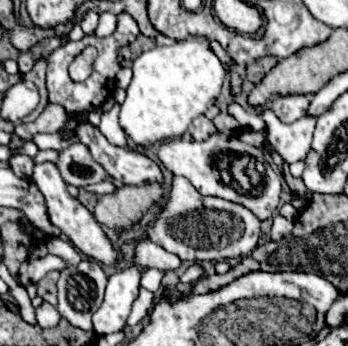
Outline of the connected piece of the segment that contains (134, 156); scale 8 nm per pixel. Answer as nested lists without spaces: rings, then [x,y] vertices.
[[[77,121],[77,125],[75,125],[73,129],[69,129],[67,125],[63,125],[63,127],[59,129],[59,135],[61,135],[63,139],[77,139],[79,143],[87,145],[89,151],[91,151],[91,155],[93,155],[93,159],[105,169],[105,173],[107,173],[117,185],[143,185],[143,183],[147,183],[147,181],[157,181],[157,183],[163,181],[161,169],[159,169],[149,157],[145,157],[145,155],[139,153],[139,151],[131,151],[131,149],[125,149],[125,147],[111,145],[111,143],[105,139],[105,135],[103,135],[95,125],[91,125],[89,121]]]

